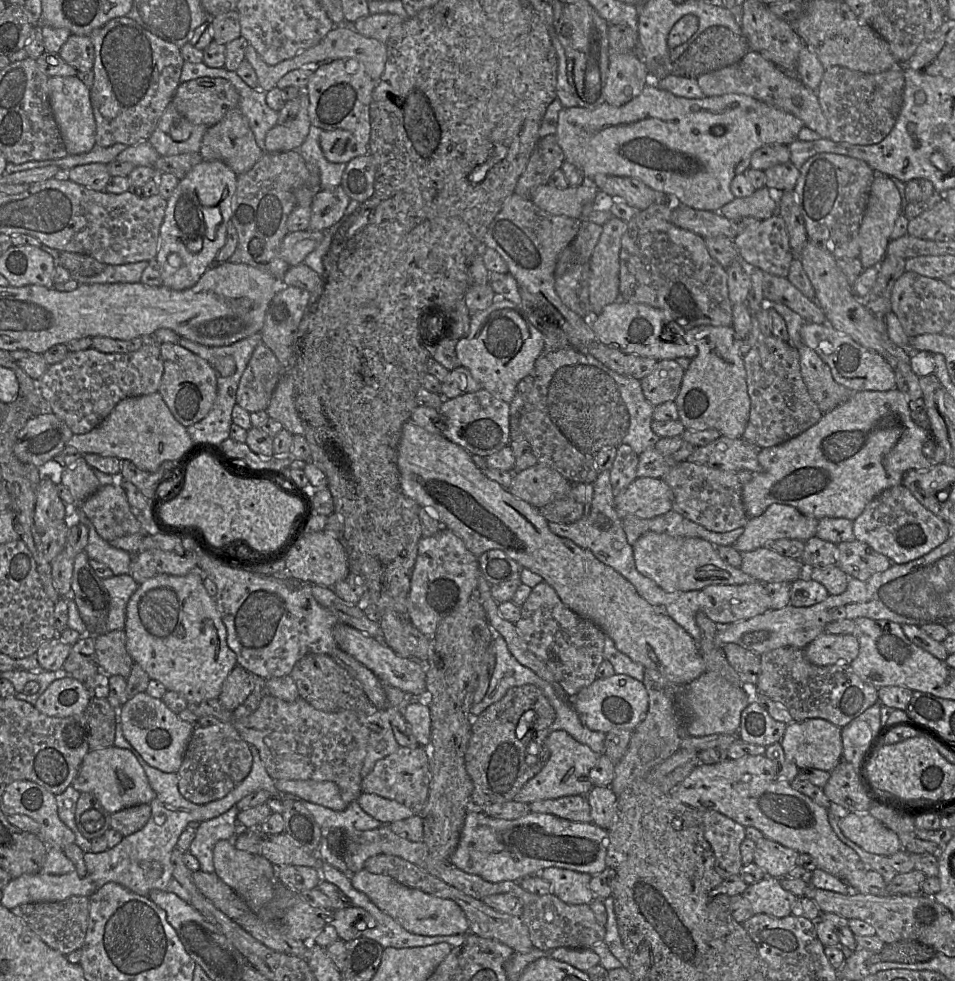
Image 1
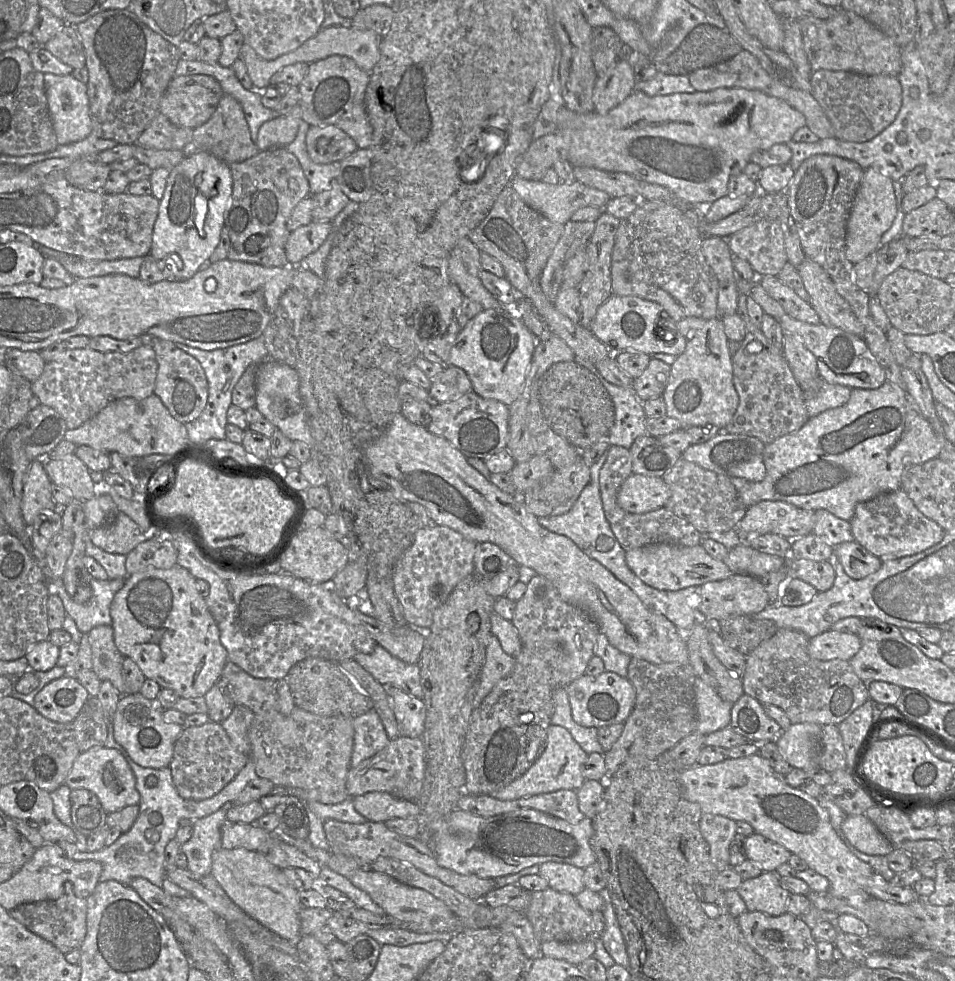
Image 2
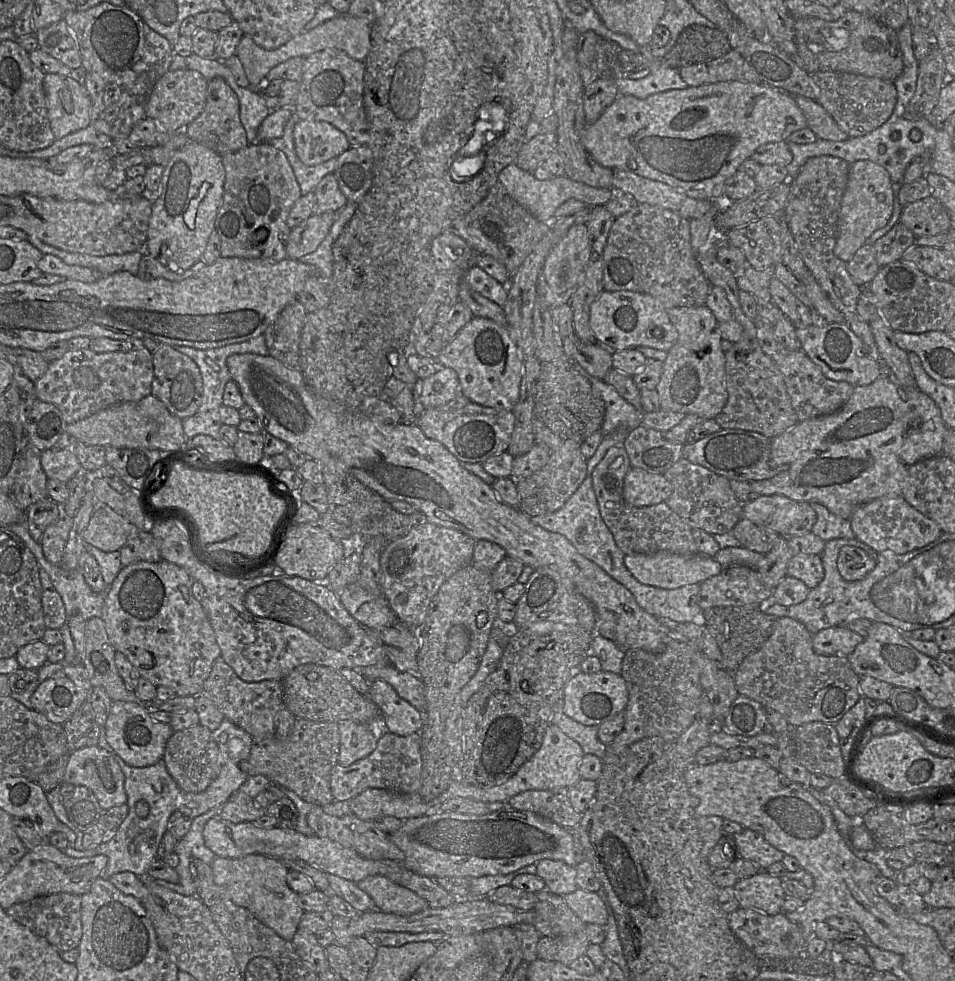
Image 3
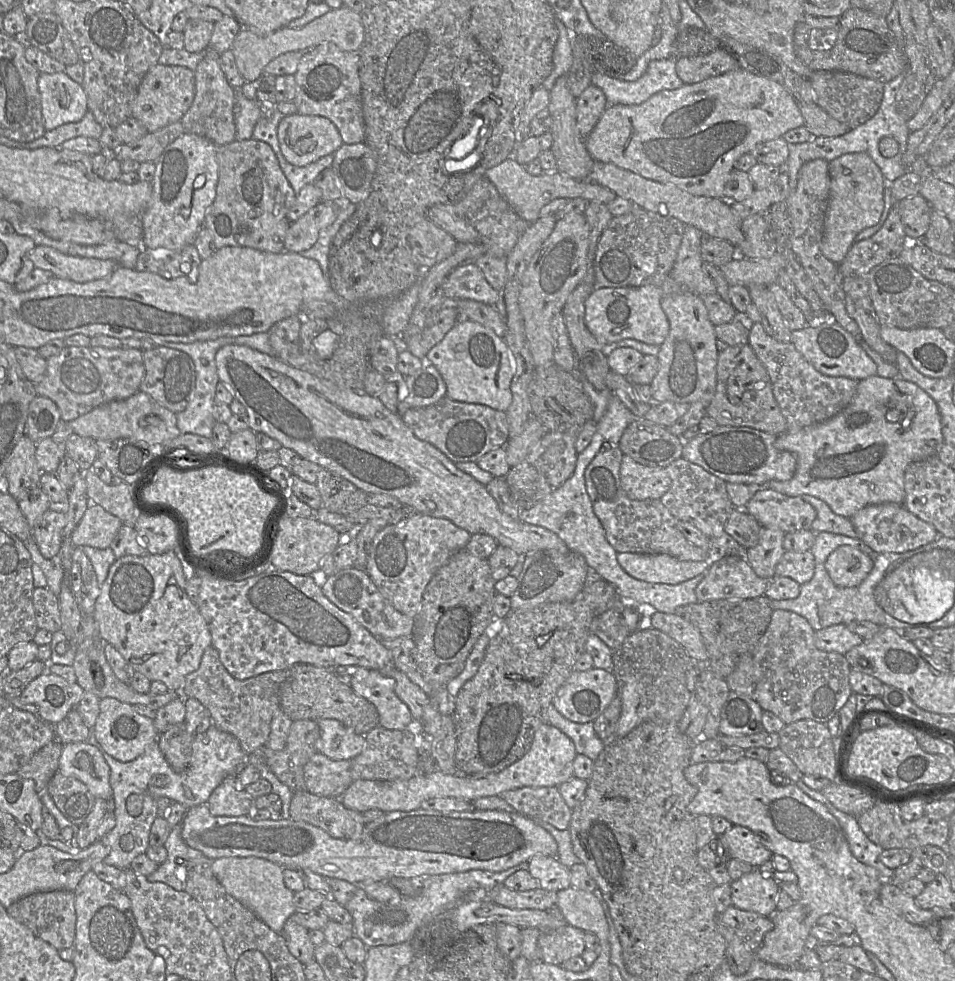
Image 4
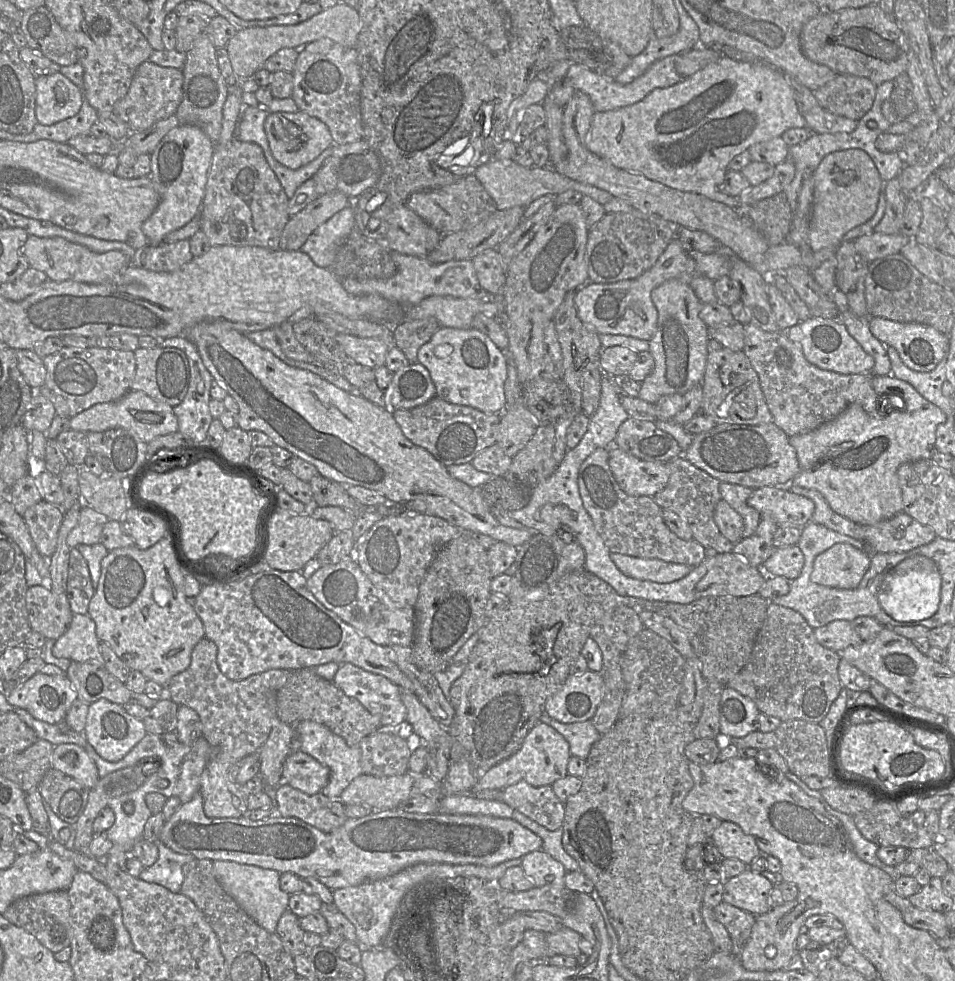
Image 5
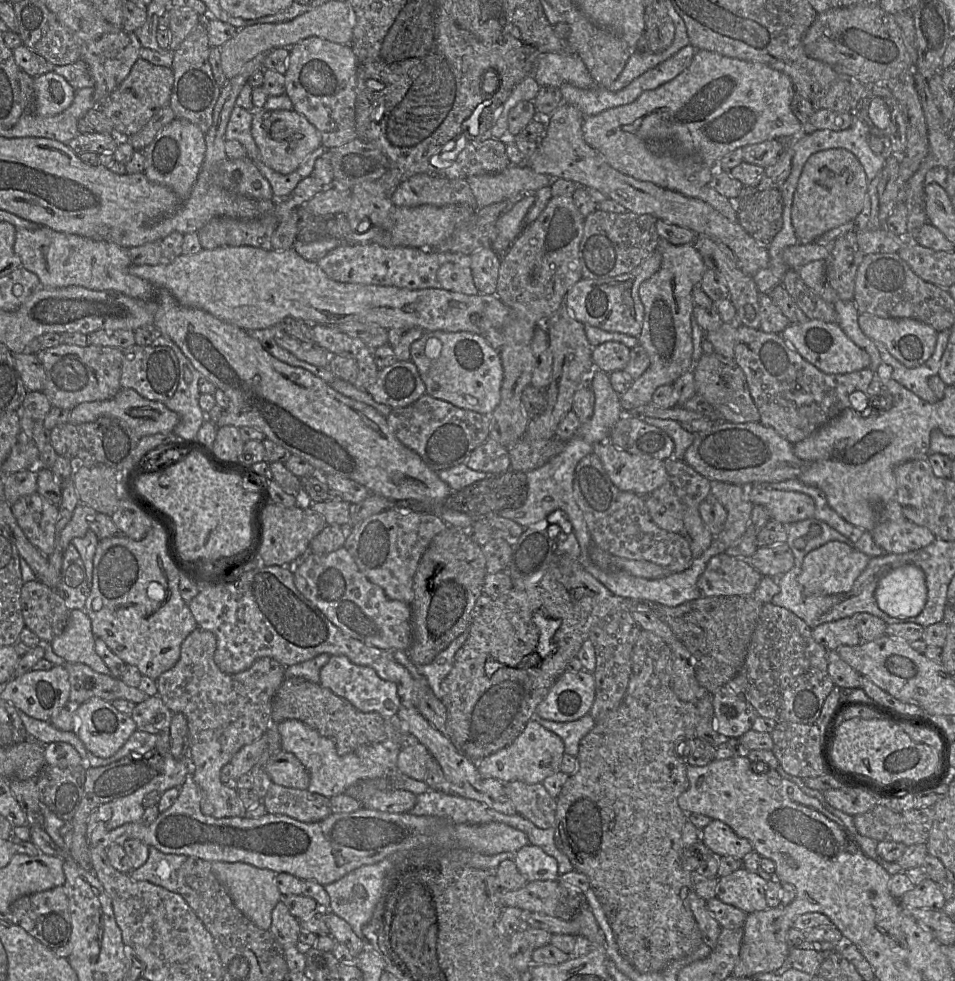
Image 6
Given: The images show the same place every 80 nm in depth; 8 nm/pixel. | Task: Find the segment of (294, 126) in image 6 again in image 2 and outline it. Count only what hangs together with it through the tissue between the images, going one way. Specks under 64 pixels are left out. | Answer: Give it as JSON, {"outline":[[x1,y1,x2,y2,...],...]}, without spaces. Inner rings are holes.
{"outline":[[332,125,310,126,305,141,311,160,318,164,340,162,358,149,347,133]]}

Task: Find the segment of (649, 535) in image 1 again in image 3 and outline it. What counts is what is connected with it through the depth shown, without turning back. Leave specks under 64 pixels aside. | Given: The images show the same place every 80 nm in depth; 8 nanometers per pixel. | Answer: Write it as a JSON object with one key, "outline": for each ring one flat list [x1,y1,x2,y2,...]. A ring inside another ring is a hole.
{"outline":[[665,551,625,554,623,562,628,571,640,583,665,589,676,589,689,584,702,583,718,575,724,569,713,557,702,554,683,556]]}

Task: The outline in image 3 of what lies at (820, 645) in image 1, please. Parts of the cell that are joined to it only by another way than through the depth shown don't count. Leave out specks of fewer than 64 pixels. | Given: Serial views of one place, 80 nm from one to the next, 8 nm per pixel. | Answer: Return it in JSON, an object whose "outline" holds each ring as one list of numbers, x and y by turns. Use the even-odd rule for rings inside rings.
{"outline":[[833,626,813,635,812,647,819,655,847,657,863,640,861,635,843,626]]}

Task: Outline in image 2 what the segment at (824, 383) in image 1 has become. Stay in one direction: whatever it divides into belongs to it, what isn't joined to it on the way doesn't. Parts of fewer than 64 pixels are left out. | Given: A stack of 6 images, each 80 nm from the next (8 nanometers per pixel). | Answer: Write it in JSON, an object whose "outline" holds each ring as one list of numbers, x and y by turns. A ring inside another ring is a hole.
{"outline":[[784,334,783,355,802,390,817,393,823,384,823,378,817,367,817,359,797,334]]}

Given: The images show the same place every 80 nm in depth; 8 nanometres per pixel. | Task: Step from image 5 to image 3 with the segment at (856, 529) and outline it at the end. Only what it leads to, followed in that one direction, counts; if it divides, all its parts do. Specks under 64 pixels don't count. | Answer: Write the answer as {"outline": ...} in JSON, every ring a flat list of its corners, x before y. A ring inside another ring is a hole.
{"outline":[[809,502,809,505,816,513,816,522,811,530,813,534,824,541,856,538,849,519,833,514,822,504]]}

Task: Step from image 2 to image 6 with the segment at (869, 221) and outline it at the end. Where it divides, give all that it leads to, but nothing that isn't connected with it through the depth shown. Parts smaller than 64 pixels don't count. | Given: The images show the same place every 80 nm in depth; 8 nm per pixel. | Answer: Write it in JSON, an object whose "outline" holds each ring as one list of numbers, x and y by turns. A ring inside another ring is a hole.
{"outline":[[842,148,812,154,806,161,794,193,791,220,802,244,813,243,824,233,847,223,862,211,869,180,858,158]]}

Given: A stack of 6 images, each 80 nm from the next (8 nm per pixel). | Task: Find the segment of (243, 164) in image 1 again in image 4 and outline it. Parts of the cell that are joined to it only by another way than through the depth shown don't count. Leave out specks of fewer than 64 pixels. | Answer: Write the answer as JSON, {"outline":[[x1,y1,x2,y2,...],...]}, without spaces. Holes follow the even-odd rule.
{"outline":[[208,48,194,71,195,97,189,110,181,119,184,133,196,134,216,146,229,144,236,139,236,90,227,81,219,64,219,54]]}

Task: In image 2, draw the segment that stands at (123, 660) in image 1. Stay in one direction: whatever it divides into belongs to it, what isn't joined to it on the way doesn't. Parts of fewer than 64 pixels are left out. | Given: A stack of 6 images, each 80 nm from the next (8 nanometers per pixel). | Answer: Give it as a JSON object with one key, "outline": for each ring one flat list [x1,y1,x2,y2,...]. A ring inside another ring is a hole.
{"outline":[[99,625,88,633,92,652,92,671,101,681,110,681,115,688,125,694,125,683,122,675,124,656,114,642,111,625]]}

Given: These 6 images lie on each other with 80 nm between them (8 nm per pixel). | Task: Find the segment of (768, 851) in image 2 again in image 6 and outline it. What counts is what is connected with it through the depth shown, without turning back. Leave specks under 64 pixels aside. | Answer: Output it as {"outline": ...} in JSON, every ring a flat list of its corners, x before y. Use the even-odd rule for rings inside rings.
{"outline":[[712,819,701,830,701,842,703,842,717,856,732,856,742,859,753,851,751,842,740,838,731,827,720,820]]}

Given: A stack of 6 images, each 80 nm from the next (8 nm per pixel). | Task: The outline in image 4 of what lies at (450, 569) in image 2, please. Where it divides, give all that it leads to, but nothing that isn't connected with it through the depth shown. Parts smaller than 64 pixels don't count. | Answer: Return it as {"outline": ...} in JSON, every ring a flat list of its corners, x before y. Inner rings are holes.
{"outline":[[415,516,383,527,373,538,365,571,391,605,407,616,418,613,423,592,435,575,459,550,465,548,471,534,444,518]]}

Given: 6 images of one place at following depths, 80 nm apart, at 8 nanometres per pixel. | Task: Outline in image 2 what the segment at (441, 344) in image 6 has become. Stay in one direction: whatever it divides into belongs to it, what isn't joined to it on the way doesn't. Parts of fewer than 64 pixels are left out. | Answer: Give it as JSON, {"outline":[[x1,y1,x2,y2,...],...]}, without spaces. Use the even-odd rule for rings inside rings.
{"outline":[[505,307,482,310,459,332,450,350,449,365,466,372,472,392,510,406,522,392,536,342,524,323,512,317]]}

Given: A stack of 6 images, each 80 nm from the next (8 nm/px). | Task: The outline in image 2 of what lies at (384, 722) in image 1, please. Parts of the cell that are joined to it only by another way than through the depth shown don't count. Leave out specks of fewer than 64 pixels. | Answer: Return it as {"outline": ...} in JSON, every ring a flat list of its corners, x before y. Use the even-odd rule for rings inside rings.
{"outline":[[373,709,365,714,352,718,354,744,351,766,372,757,390,741,378,713]]}

